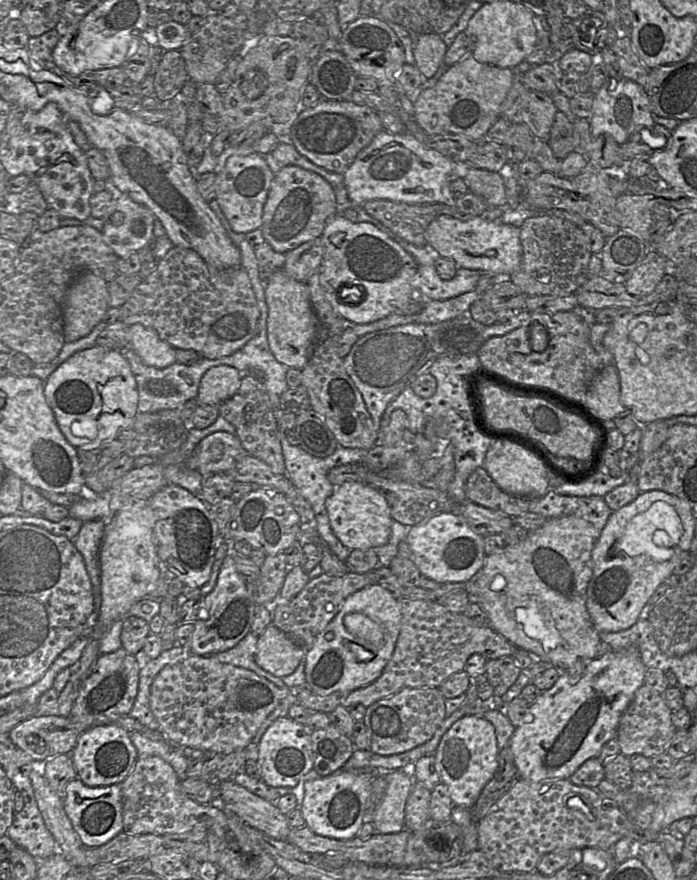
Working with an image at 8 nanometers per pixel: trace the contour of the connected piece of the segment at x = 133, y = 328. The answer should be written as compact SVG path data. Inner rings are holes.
M136 323L129 326L130 348L141 360L156 368L165 368L176 363L175 348L162 340L157 332Z

